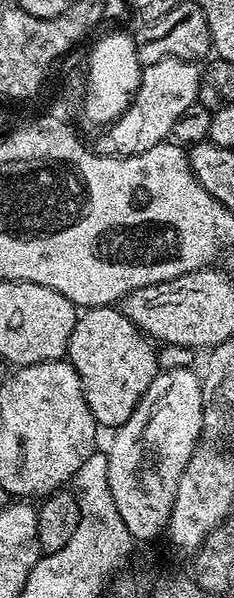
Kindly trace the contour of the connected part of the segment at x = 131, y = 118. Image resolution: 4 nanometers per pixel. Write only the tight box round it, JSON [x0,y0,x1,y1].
[98,58,201,158]

